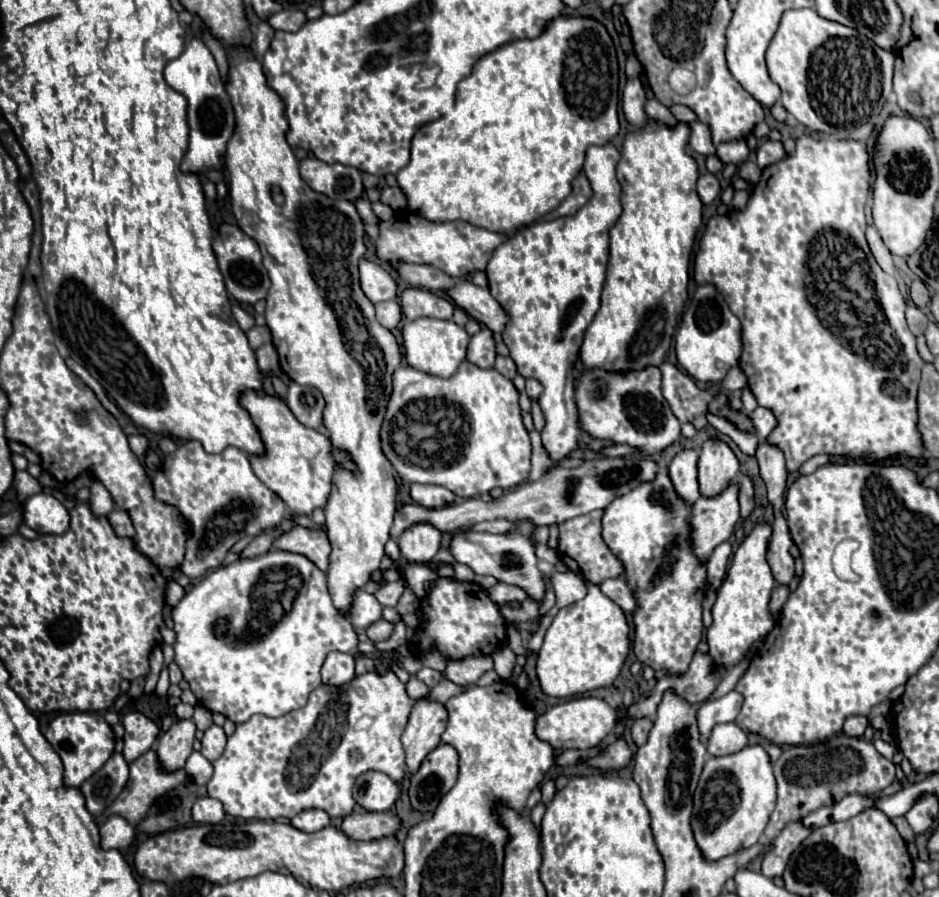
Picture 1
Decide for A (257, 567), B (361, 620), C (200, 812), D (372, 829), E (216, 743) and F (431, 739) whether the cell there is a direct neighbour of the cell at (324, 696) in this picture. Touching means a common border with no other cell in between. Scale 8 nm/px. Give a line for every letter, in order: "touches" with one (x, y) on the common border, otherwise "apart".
A: touches (284, 713)
B: apart
C: touches (219, 801)
D: touches (346, 815)
E: touches (223, 751)
F: touches (403, 732)

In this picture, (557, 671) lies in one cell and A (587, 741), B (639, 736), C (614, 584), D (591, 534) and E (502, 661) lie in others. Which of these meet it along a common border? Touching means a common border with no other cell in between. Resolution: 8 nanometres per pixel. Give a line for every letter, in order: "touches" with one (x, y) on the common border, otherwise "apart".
A: touches (571, 697)
B: apart
C: touches (612, 600)
D: touches (591, 582)
E: apart

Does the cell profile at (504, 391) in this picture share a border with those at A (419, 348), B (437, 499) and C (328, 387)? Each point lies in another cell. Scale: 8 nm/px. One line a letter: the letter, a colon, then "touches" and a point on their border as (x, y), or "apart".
A: touches (433, 374)
B: touches (437, 485)
C: touches (383, 420)

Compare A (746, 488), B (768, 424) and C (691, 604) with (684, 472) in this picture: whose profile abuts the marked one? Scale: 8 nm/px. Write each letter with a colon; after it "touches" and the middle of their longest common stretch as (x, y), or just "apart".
A: apart
B: apart
C: touches (675, 487)

